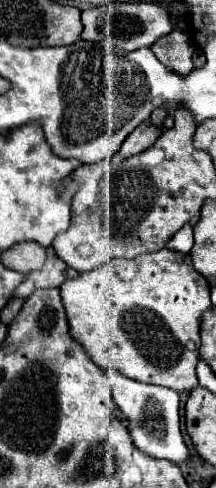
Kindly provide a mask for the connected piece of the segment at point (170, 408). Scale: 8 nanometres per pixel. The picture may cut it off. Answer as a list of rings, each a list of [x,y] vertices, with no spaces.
[[[104,371],[110,391],[114,395],[114,401],[118,405],[120,411],[124,411],[124,415],[130,421],[130,435],[134,445],[156,459],[166,459],[172,463],[182,463],[190,457],[186,443],[182,441],[182,435],[178,433],[178,393],[172,389],[164,389],[164,387],[156,387],[156,385],[146,385],[146,383],[138,383],[134,379],[124,377],[118,371]]]

